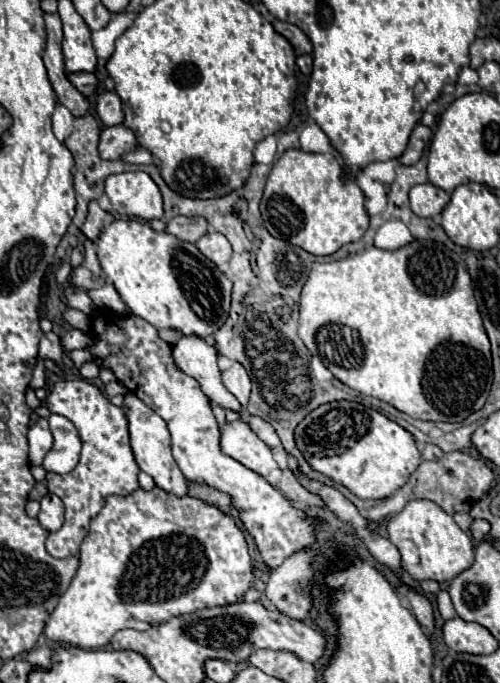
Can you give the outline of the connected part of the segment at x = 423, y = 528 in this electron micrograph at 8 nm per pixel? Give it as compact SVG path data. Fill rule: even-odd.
M415 499L405 505L401 513L389 519L387 523L389 541L401 553L403 569L417 581L437 579L451 581L457 573L469 569L474 562L474 546L471 537L459 529L449 513L445 513L437 503L427 499Z

